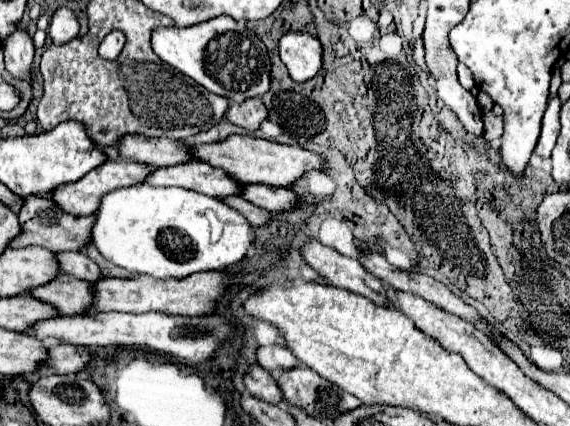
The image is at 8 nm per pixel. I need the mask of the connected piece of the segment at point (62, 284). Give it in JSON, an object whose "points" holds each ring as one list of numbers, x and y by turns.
{"points":[[59,272,51,282,27,290,33,298,51,304,57,314,83,314,91,304,91,284]]}

